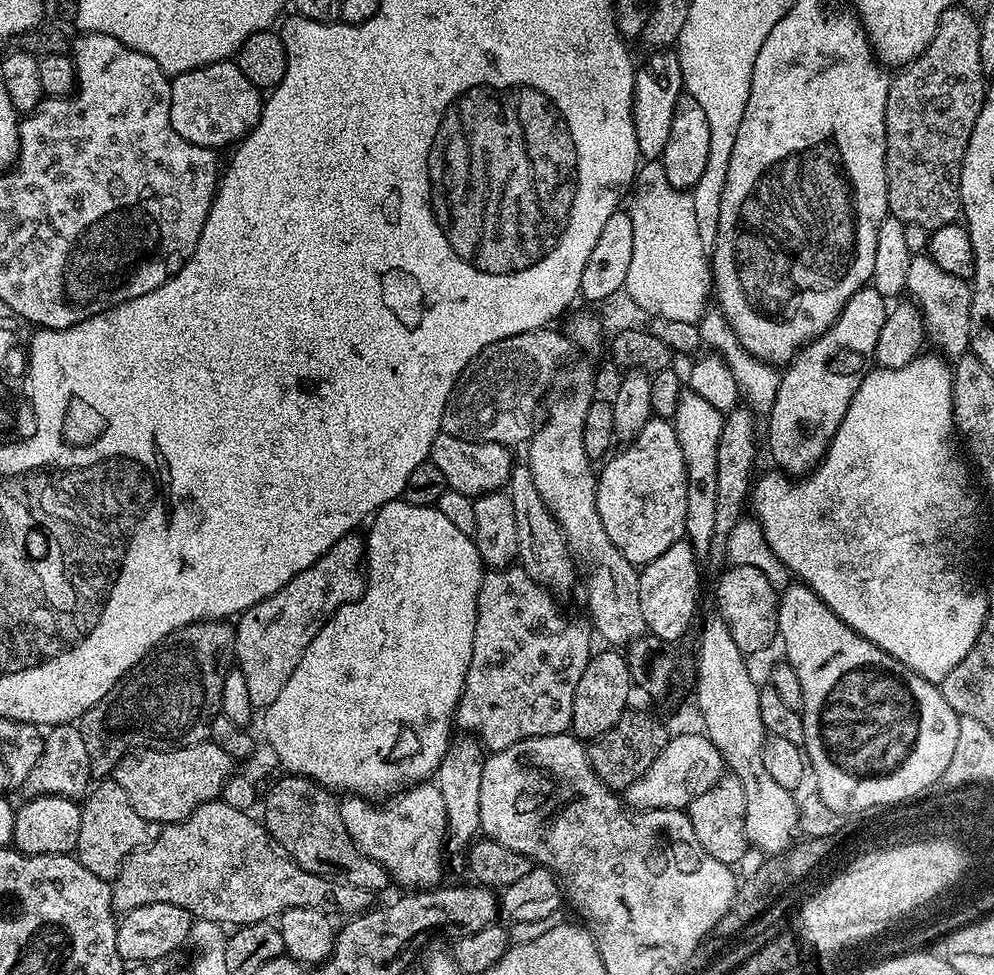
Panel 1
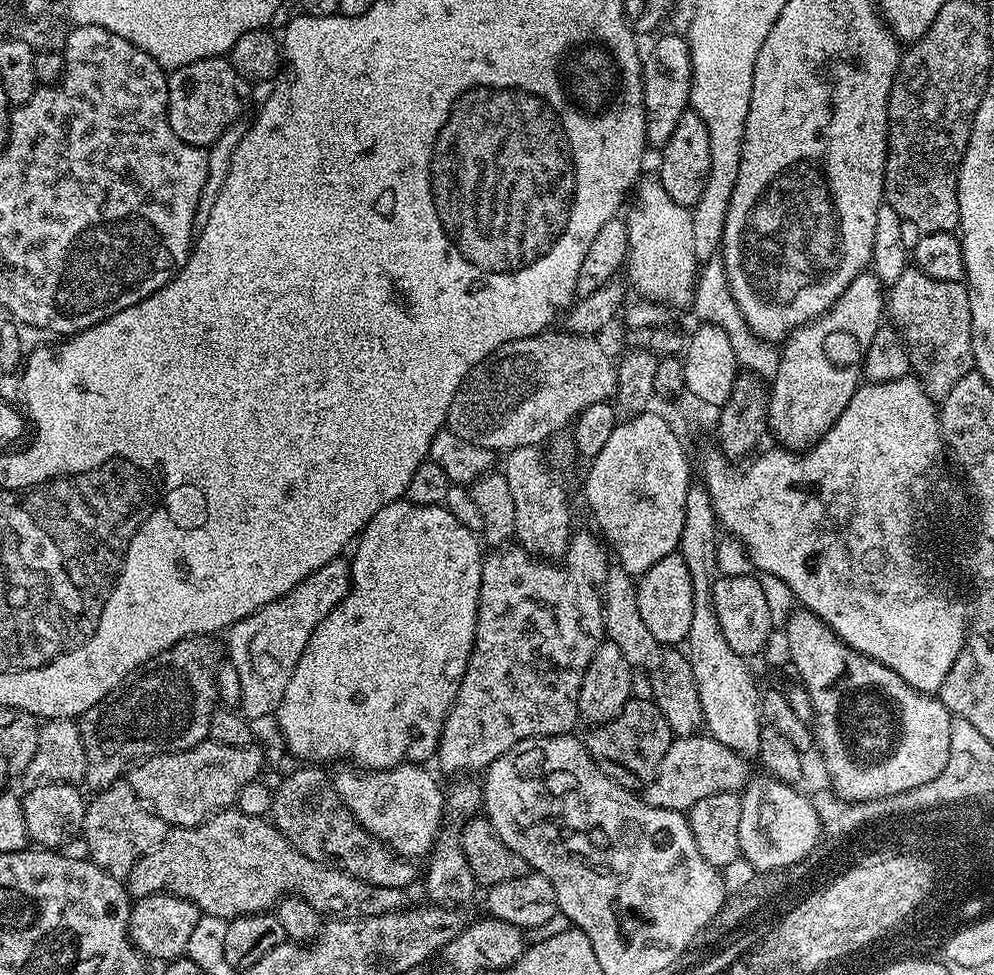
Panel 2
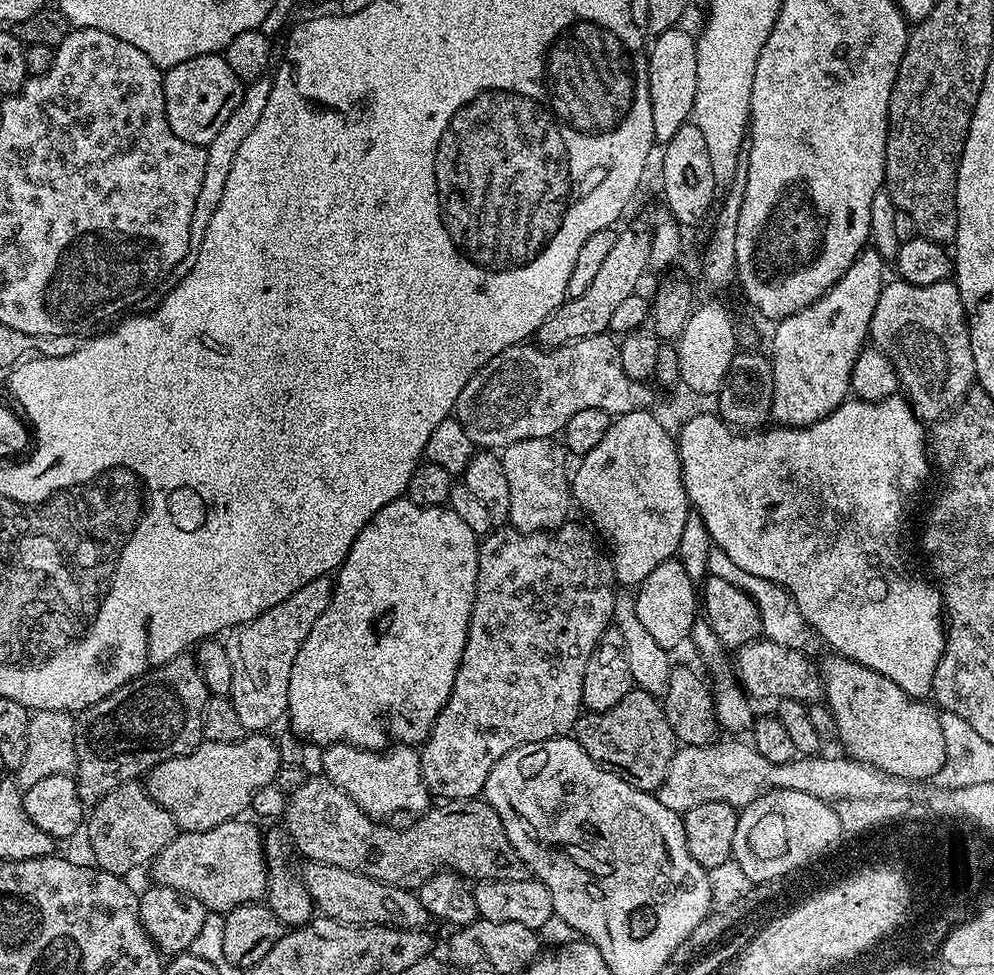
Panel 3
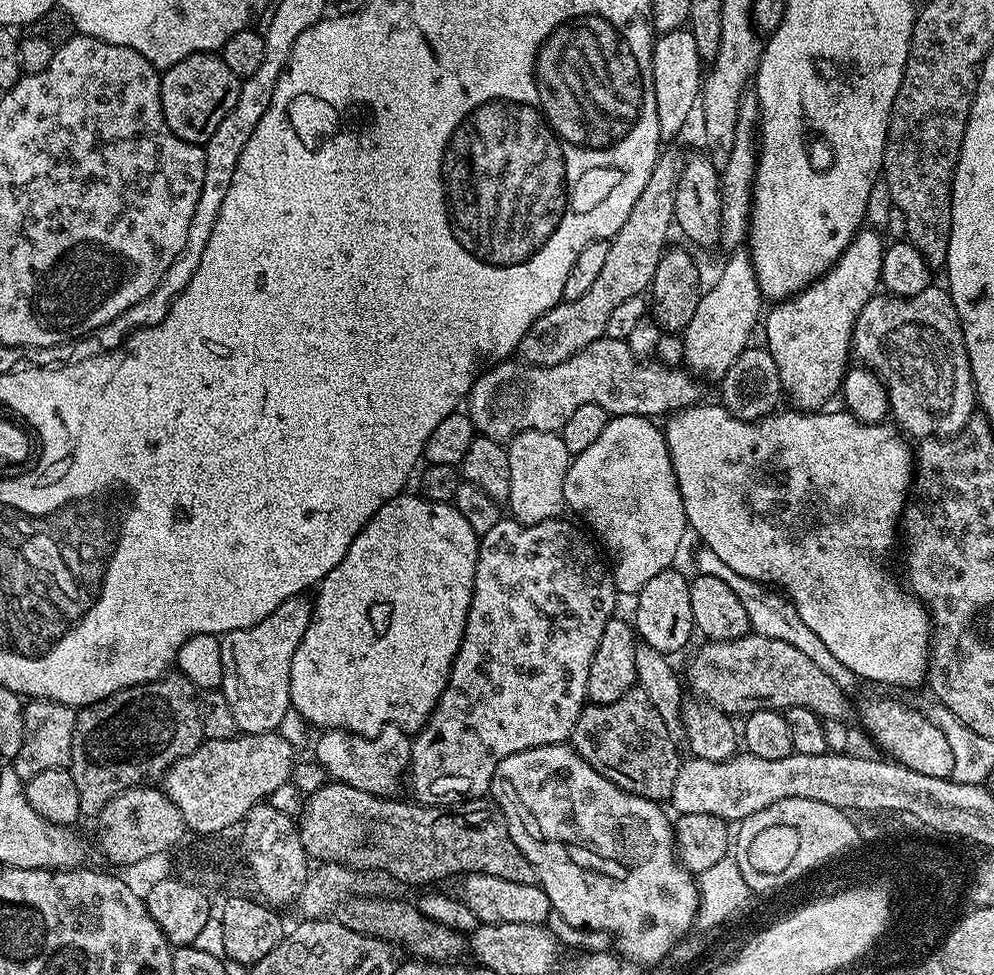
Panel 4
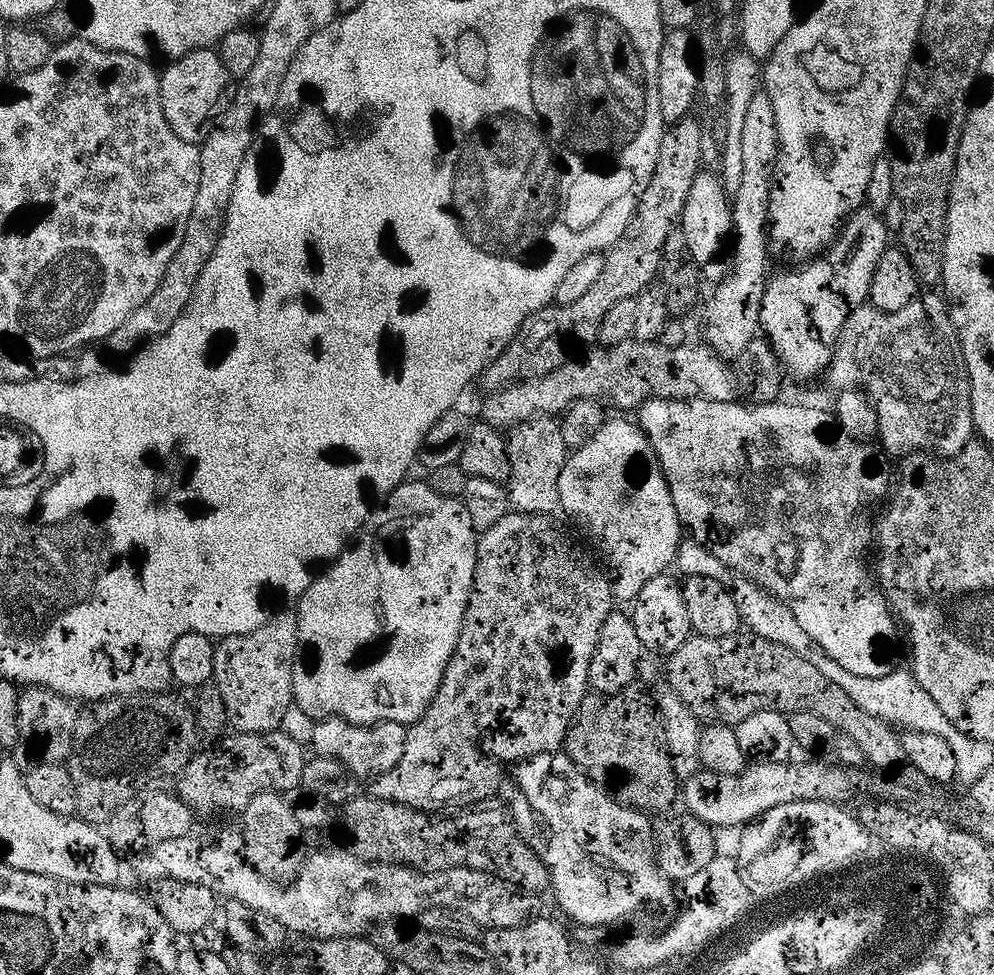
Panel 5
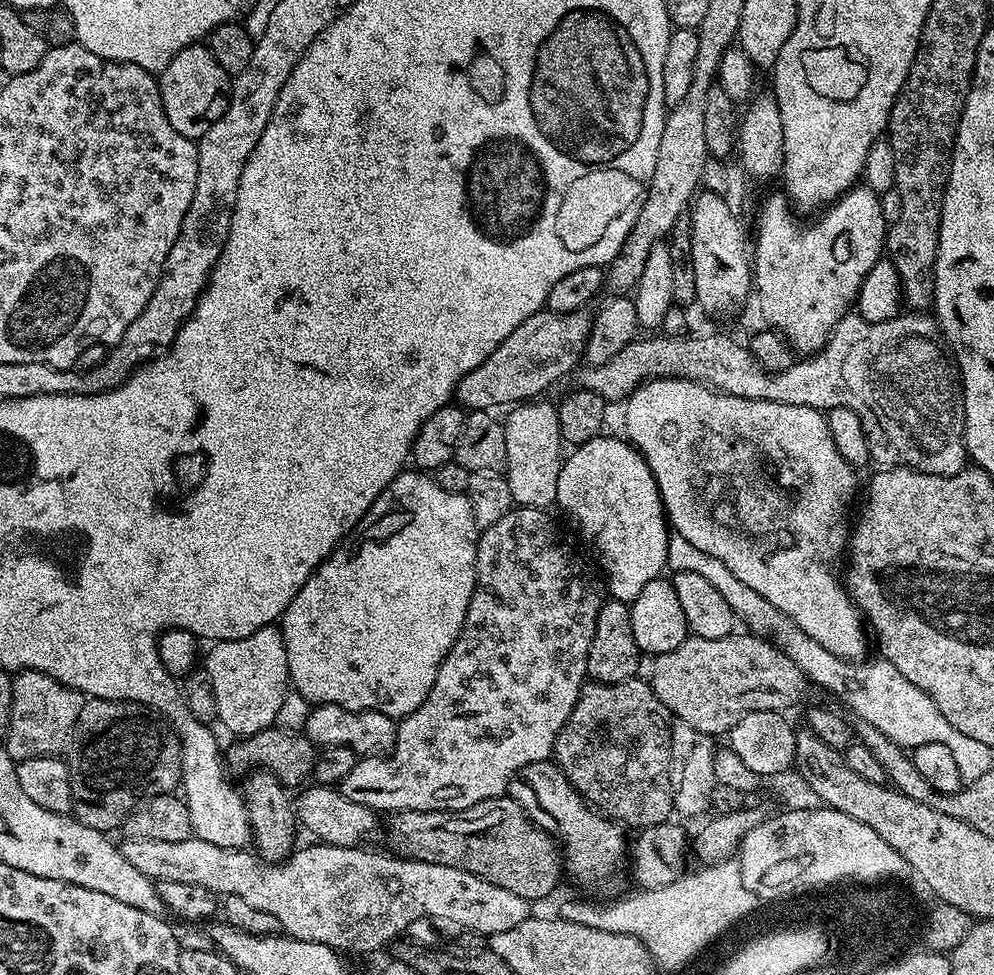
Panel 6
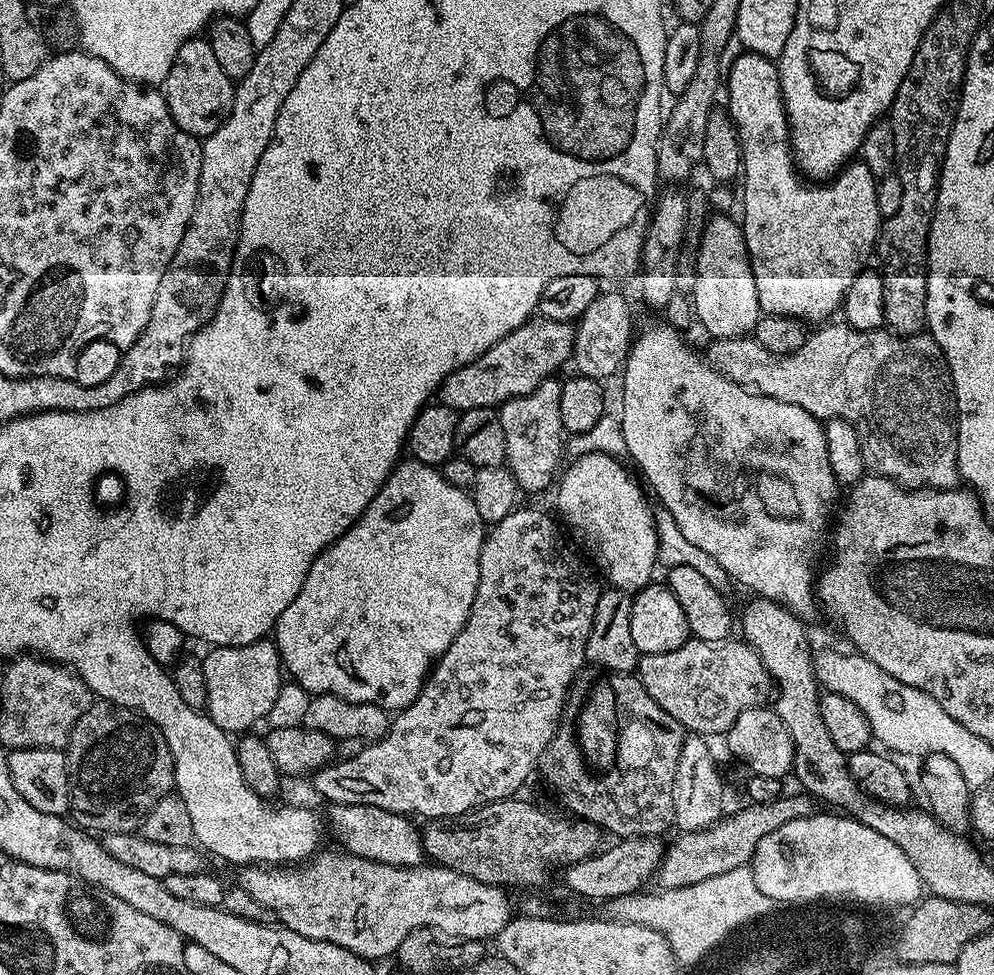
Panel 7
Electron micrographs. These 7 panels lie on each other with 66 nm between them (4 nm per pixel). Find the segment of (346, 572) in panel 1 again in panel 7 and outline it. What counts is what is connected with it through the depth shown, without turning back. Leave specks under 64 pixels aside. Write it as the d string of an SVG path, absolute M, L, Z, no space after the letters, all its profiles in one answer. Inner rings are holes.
M265 638L247 644L246 646L226 646L225 648L213 647L209 656L203 657L204 673L206 674L206 715L216 723L218 727L229 734L244 734L256 723L267 721L270 714L270 706L274 706L278 698L278 690L282 683L282 665L280 663L280 651L271 639Z

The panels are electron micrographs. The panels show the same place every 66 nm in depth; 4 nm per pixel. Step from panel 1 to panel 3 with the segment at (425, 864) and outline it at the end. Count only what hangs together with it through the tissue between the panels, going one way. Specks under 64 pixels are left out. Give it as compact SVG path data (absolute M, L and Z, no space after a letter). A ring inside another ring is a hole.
M329 744L320 752L319 771L374 820L384 822L387 816L399 812L423 814L430 807L430 790L420 773L420 753L412 746L373 750L353 744Z

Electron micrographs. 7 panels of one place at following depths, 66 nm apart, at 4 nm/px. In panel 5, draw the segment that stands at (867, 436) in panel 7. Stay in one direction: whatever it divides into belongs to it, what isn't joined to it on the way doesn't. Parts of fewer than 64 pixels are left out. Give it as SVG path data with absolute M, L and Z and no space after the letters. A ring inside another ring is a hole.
M917 295L902 310L883 312L865 302L857 306L846 318L836 349L826 373L832 390L843 388L862 389L876 411L878 426L876 436L884 448L895 458L903 458L911 452L931 452L941 458L957 456L973 439L972 411L970 410L970 382L966 362L962 358L962 346L956 337L948 306L943 295ZM629 338L608 346L596 346L583 353L575 360L568 360L558 370L539 376L533 380L521 380L519 384L510 384L497 392L488 392L484 400L483 423L501 430L511 430L523 420L531 420L537 416L555 417L574 402L582 398L598 400L605 405L613 404L616 408L639 409L646 400L713 400L714 402L732 402L737 399L738 377L733 365L718 355L713 348L704 342L692 344L686 342L682 346L662 346L659 339L638 340Z

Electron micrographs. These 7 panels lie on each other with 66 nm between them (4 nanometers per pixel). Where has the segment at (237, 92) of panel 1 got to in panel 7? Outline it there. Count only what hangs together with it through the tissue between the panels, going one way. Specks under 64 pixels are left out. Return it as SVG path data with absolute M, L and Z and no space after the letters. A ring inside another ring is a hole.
M193 38L181 46L170 66L170 74L166 74L162 91L174 122L178 122L178 126L186 130L186 134L197 138L214 134L214 130L222 126L222 122L230 114L236 93L233 80L214 59L214 50L210 50L207 39L204 38Z

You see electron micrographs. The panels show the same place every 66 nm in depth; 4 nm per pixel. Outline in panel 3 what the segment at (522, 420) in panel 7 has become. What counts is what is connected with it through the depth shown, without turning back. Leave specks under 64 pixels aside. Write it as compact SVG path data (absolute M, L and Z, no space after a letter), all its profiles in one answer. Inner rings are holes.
M553 437L526 438L503 449L500 461L510 482L510 510L507 523L520 532L550 532L569 519L568 507L574 501L570 491L570 472L564 469L566 449Z

